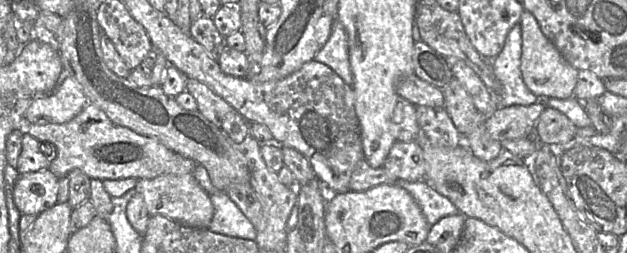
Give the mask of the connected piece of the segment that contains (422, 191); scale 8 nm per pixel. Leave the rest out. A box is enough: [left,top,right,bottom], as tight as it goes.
[394,179,460,226]

